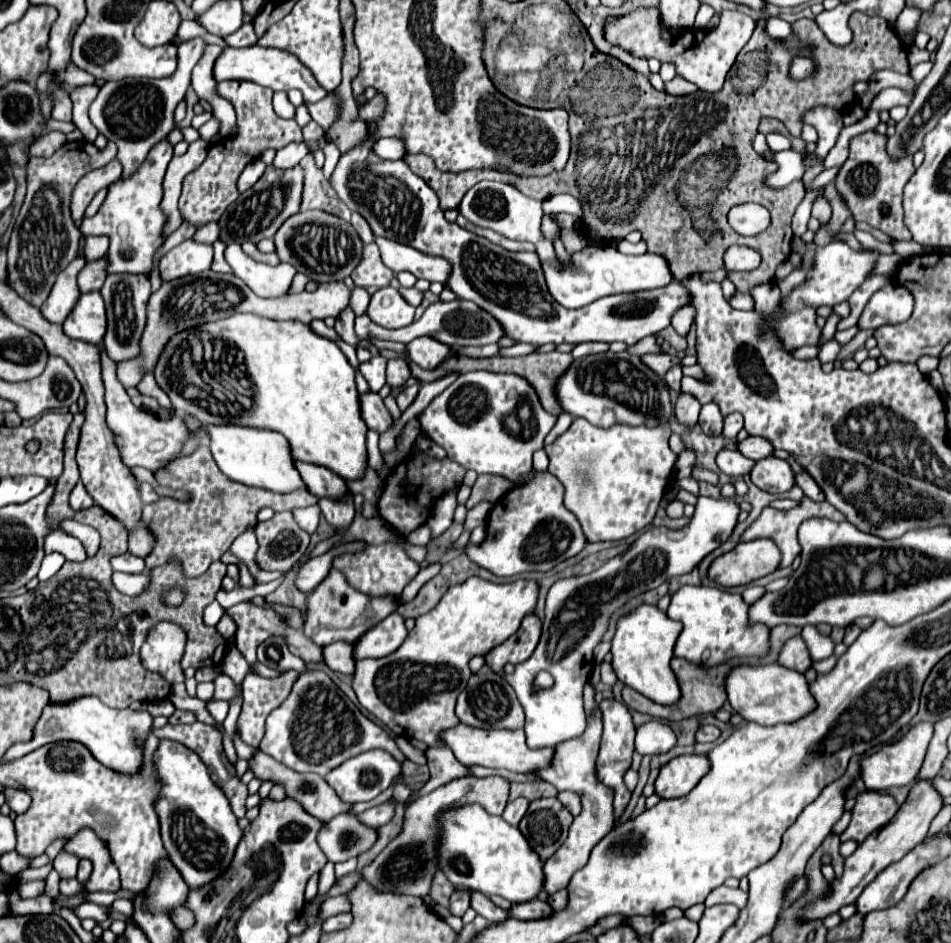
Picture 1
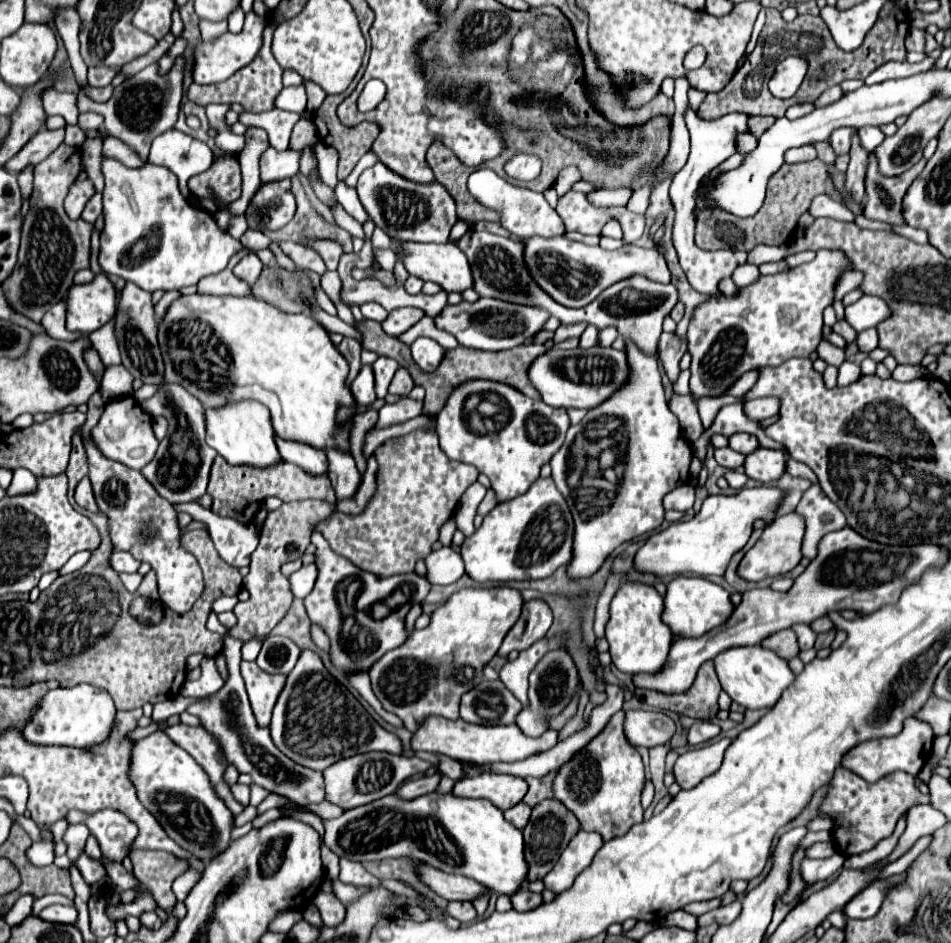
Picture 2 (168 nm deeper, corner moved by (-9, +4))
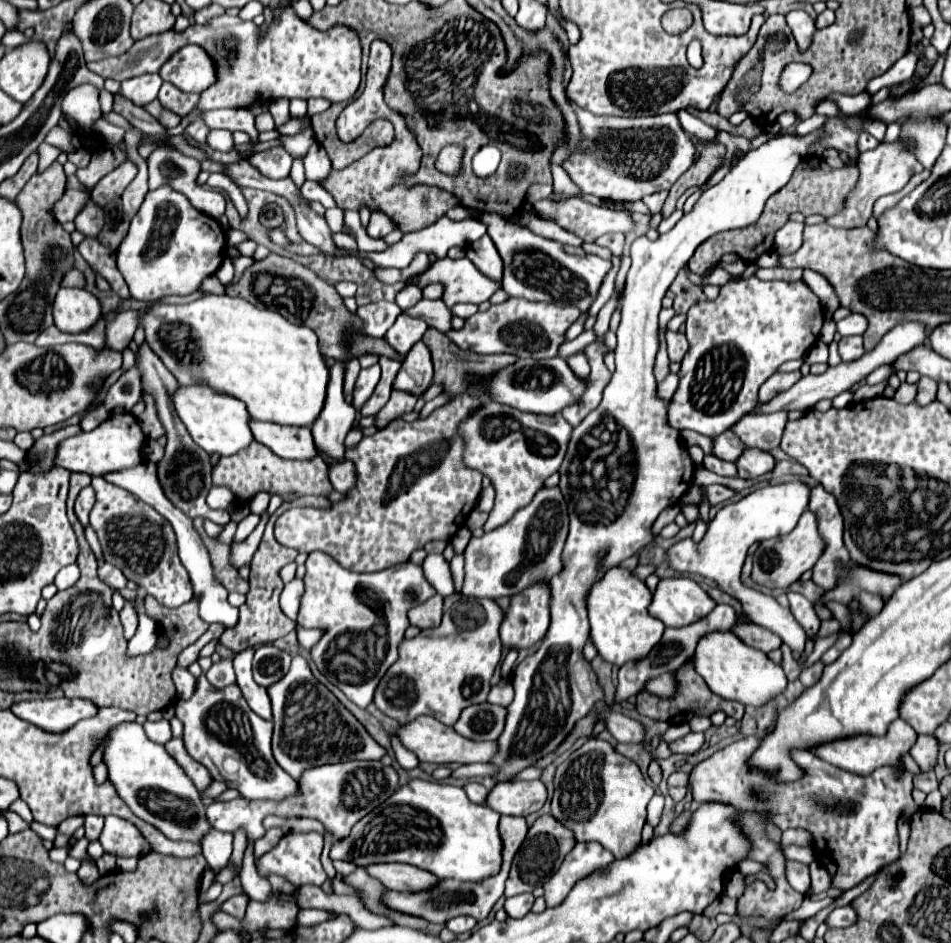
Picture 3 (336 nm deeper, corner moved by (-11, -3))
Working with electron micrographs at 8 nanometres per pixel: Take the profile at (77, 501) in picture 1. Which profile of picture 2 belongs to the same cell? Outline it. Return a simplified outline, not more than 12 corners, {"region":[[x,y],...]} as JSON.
{"region":[[90,480],[76,486],[76,504],[88,512],[98,512]]}

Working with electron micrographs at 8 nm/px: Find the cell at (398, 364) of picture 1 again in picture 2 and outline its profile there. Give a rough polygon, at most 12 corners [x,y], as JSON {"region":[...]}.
{"region":[[398,368],[388,392],[408,396],[414,382],[404,368]]}

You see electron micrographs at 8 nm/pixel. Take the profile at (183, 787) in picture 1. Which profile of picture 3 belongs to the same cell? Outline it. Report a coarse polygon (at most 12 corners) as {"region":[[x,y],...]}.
{"region":[[138,723],[106,737],[108,779],[172,841],[212,829],[192,779]]}

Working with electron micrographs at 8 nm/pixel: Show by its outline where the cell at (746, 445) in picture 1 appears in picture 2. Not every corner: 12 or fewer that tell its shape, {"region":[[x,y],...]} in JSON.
{"region":[[734,434],[728,446],[750,454],[758,448],[752,434]]}

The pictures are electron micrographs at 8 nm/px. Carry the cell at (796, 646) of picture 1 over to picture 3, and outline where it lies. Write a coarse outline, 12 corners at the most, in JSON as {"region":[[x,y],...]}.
{"region":[[756,623],[732,627],[746,645],[758,651],[782,647],[782,639]]}

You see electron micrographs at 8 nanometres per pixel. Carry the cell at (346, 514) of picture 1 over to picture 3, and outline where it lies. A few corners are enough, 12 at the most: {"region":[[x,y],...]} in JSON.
{"region":[[344,363],[330,367],[324,411],[312,427],[316,447],[346,461],[344,439],[358,413],[344,401]]}

